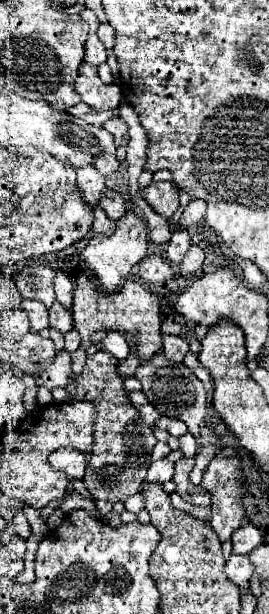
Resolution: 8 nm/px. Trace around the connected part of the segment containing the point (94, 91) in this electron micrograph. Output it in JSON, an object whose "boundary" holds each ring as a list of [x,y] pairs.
{"boundary":[[[81,64],[81,72],[75,82],[75,90],[81,94],[81,100],[93,110],[115,110],[123,98],[121,88],[115,84],[103,84],[97,76],[97,70],[89,64]]]}

